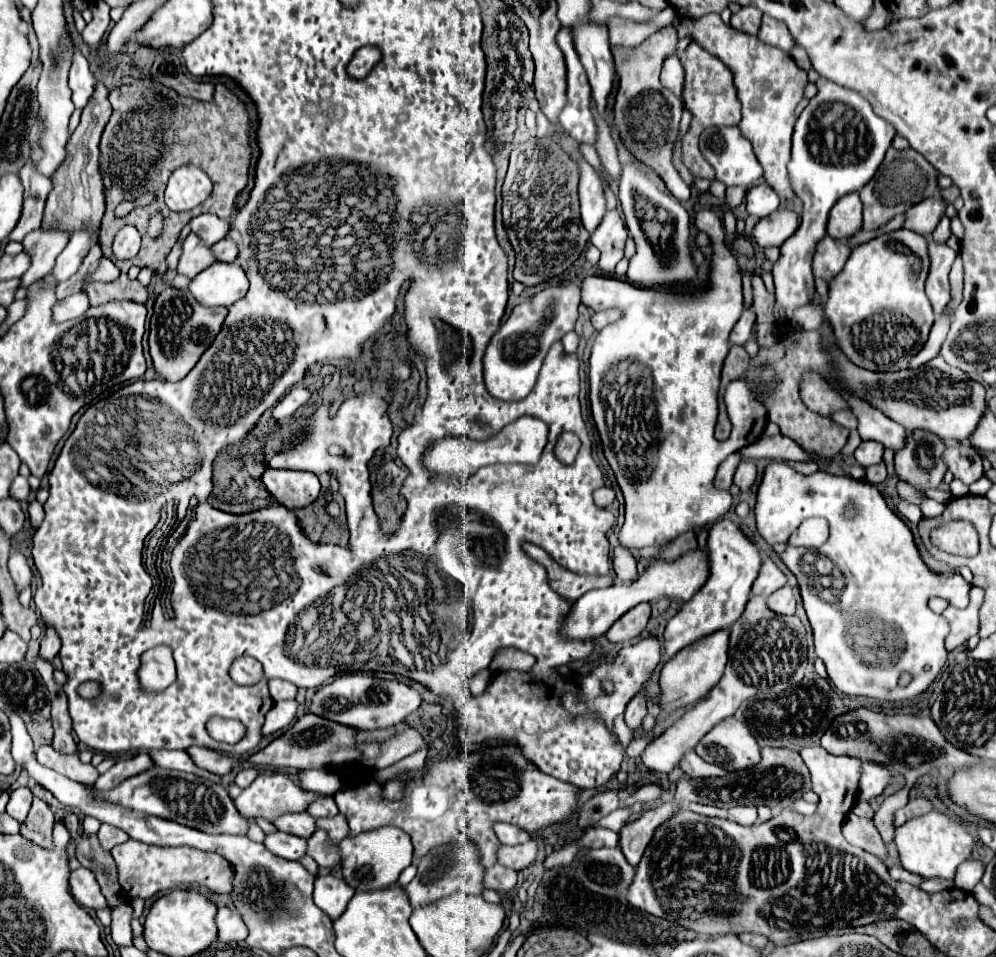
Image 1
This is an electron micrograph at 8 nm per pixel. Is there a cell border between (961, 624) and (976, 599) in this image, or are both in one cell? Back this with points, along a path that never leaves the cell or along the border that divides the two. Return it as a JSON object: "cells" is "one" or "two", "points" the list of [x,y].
{"cells":"one","points":[[971,612]]}

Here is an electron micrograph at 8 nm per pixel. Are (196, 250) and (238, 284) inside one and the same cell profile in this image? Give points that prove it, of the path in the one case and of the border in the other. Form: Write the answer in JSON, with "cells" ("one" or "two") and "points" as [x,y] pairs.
{"cells":"two","points":[[191,280],[194,279],[194,277],[198,273],[204,271],[204,269],[211,267],[217,260]]}

